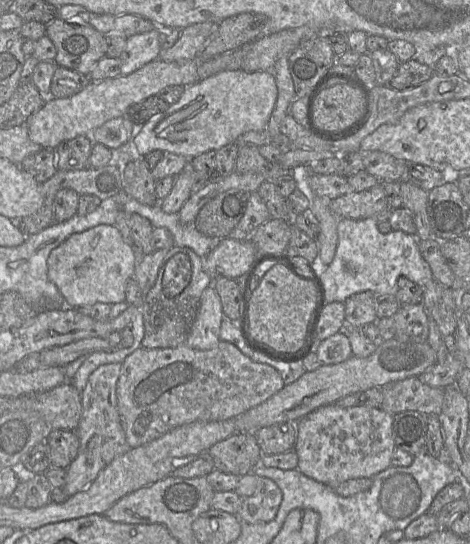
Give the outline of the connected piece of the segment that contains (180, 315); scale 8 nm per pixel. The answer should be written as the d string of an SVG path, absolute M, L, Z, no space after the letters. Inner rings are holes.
M173 246L160 266L154 286L144 297L145 333L141 346L157 349L184 344L197 316L203 291L213 282L205 270L204 259L188 247Z

